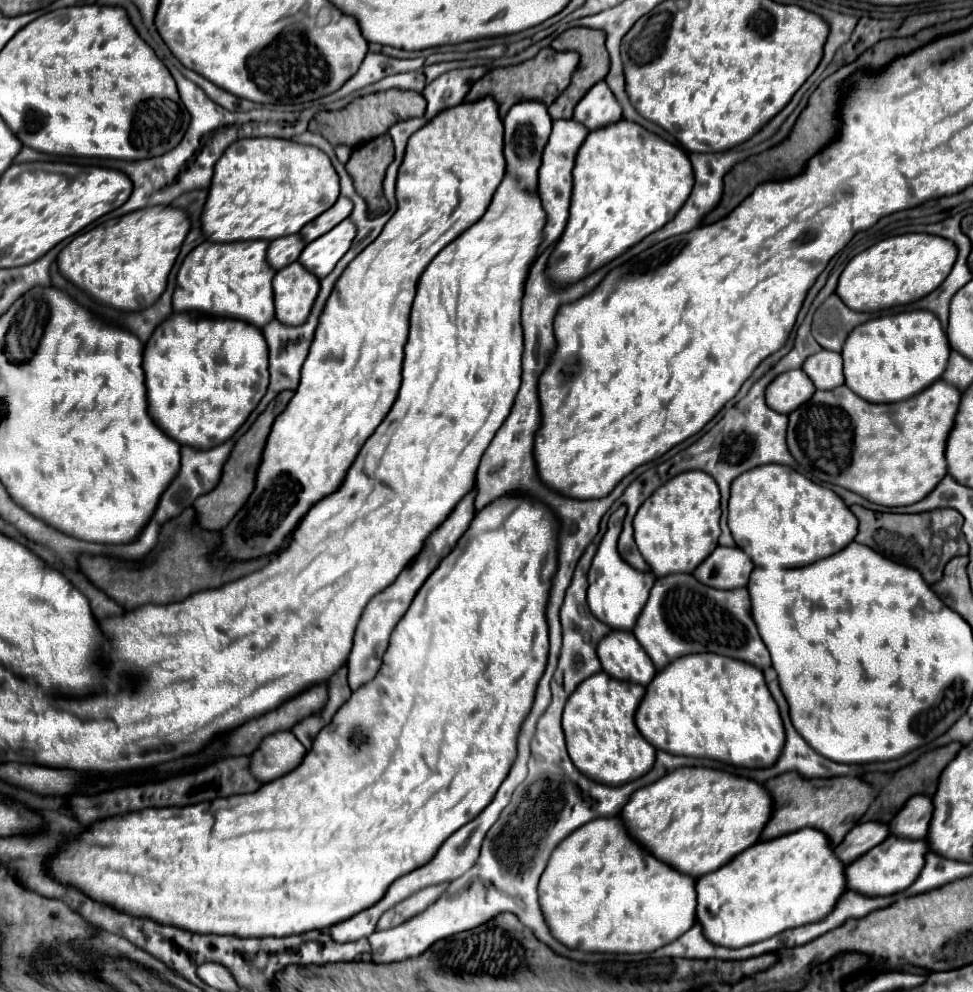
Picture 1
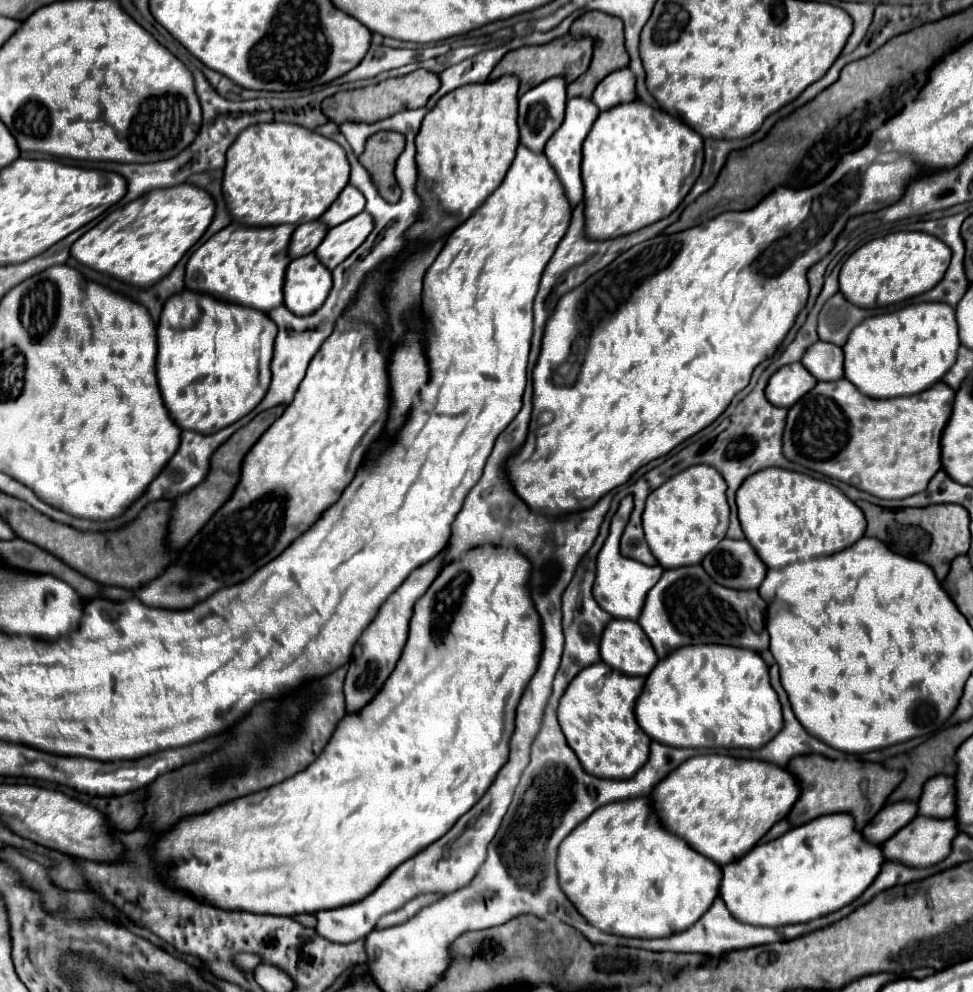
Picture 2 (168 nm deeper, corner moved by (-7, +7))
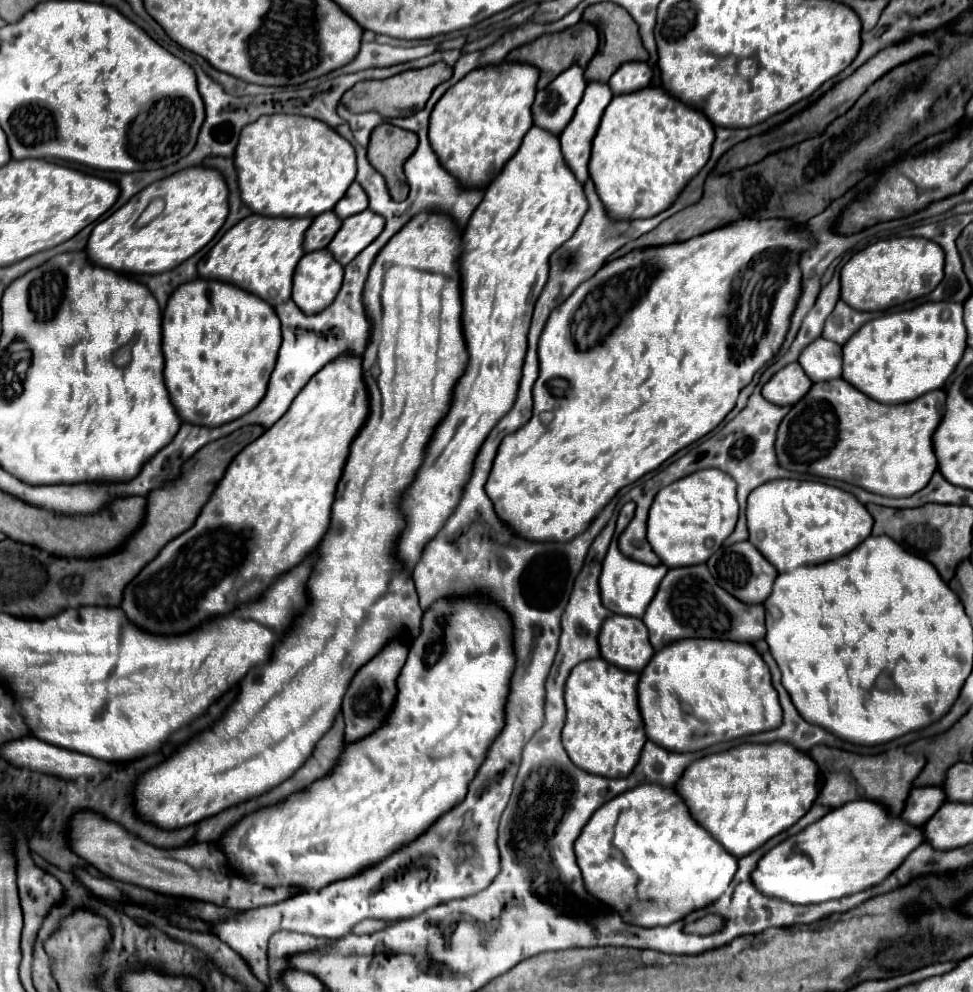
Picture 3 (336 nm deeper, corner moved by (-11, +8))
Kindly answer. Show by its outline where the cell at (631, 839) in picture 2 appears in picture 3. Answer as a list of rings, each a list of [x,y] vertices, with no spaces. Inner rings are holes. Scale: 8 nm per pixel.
[[[641,784],[609,800],[609,804],[603,804],[575,840],[575,856],[585,888],[591,892],[591,896],[613,908],[625,924],[645,928],[659,924],[667,926],[685,918],[693,910],[713,904],[727,890],[737,872],[737,858],[729,856],[729,852],[723,852],[715,840],[709,840],[709,836],[705,836],[705,832],[693,824],[693,818],[689,812],[685,812],[677,792],[657,784]]]

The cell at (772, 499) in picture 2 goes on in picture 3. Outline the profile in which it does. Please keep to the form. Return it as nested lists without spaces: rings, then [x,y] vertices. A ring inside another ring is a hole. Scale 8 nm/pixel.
[[[777,478],[761,484],[747,498],[749,542],[777,568],[791,572],[803,564],[819,564],[851,552],[871,534],[873,518],[849,492],[815,480]]]

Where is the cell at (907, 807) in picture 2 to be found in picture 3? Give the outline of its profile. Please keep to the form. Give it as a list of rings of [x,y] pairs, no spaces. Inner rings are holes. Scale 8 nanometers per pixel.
[[[937,786],[913,788],[909,792],[901,818],[911,826],[921,826],[921,824],[925,824],[925,820],[929,820],[929,816],[933,816],[937,812],[937,808],[943,804],[943,800],[945,800],[945,796],[941,796],[941,788],[937,788]]]

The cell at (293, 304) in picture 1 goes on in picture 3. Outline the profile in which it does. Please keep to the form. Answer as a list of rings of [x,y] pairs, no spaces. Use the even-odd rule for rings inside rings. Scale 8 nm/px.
[[[329,250],[305,254],[293,276],[293,302],[305,314],[317,314],[331,304],[343,282],[343,268]]]

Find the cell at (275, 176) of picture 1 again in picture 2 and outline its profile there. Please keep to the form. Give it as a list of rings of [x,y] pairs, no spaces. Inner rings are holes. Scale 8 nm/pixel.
[[[257,123],[243,129],[227,151],[223,177],[223,197],[235,223],[267,227],[283,223],[307,223],[319,219],[349,183],[349,161],[345,149],[329,137],[323,137],[297,123]]]

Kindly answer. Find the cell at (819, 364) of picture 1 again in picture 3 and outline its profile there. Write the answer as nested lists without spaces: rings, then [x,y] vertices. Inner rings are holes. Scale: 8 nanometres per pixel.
[[[817,338],[815,342],[811,342],[801,352],[799,362],[801,362],[805,374],[813,382],[835,380],[835,378],[841,378],[841,374],[843,374],[841,346],[831,340],[825,340],[825,338]]]

